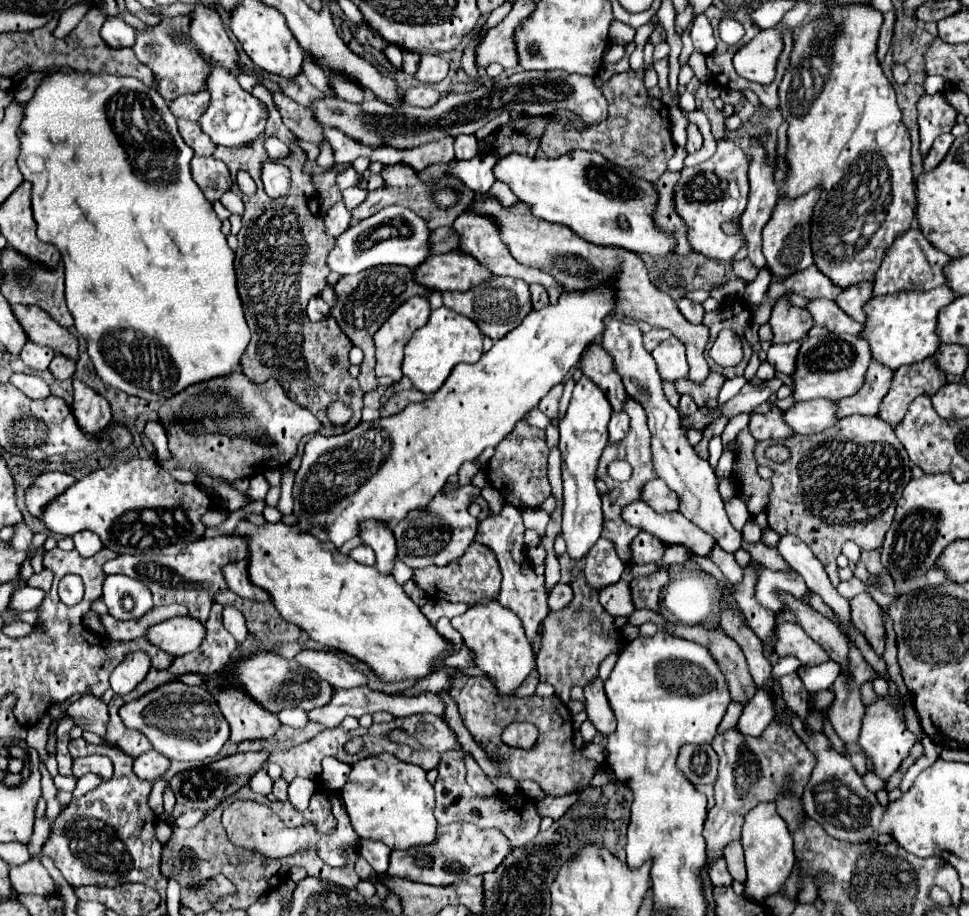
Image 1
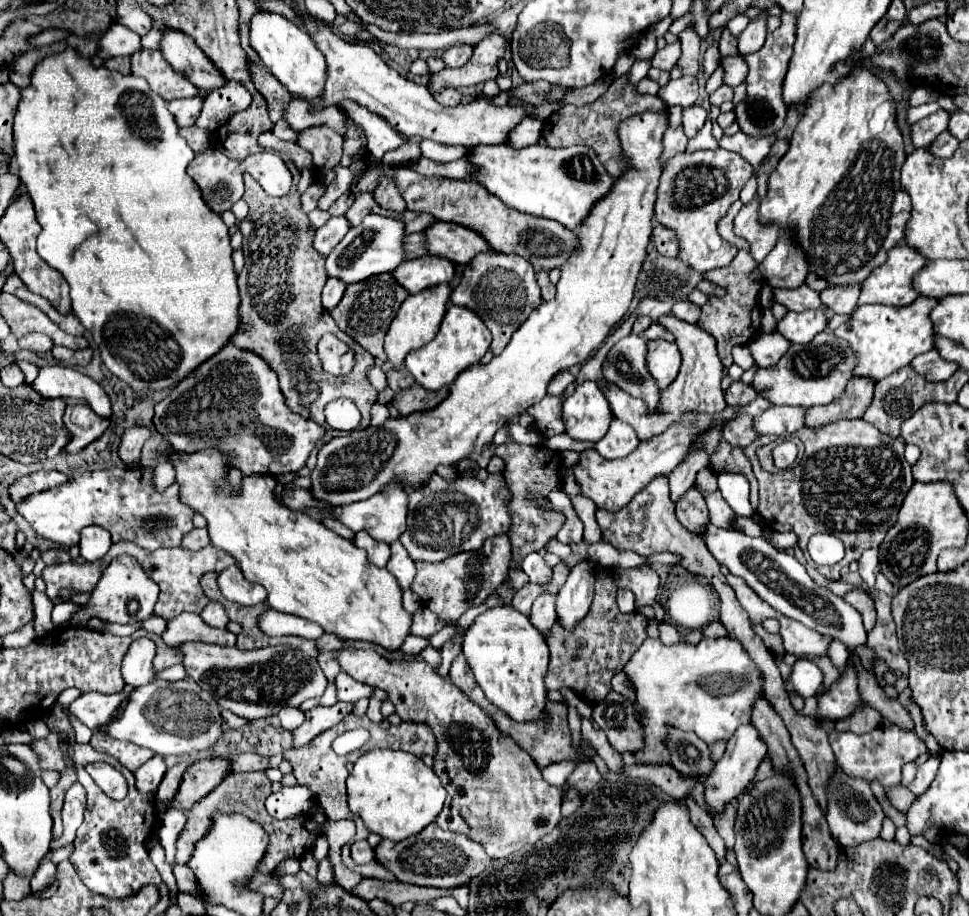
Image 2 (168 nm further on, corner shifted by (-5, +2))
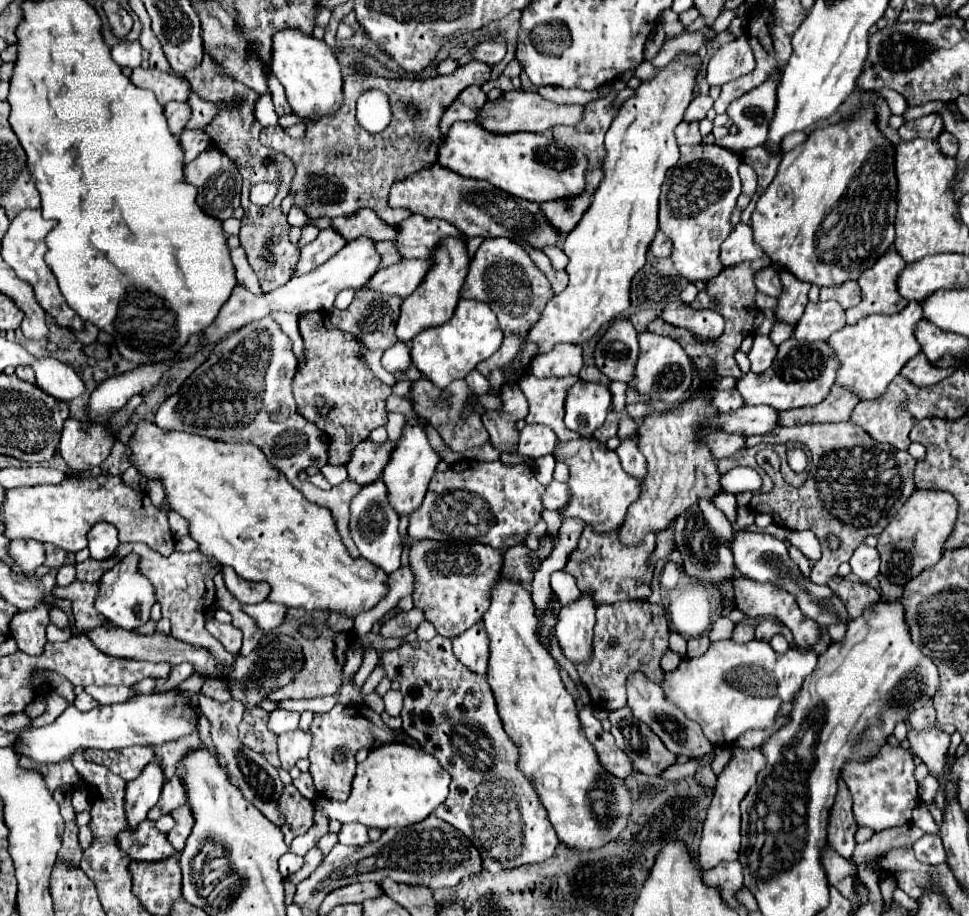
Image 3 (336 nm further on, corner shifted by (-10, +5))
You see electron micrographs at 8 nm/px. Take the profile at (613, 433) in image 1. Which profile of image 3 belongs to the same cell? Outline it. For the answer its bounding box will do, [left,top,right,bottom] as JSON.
[615,439,647,481]

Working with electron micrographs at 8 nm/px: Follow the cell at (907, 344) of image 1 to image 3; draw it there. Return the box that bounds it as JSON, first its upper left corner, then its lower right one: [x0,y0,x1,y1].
[829,301,923,399]

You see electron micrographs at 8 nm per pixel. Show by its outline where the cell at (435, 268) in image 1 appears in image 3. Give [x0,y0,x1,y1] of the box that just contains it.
[367,259,433,299]

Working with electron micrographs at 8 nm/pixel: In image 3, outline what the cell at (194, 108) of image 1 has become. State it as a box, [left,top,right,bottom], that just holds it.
[165,103,191,135]

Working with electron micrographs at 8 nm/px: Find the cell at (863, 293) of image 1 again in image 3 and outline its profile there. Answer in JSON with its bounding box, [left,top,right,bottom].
[821,281,861,309]

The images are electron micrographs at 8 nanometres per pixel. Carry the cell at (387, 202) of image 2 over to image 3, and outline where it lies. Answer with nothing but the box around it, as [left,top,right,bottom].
[261,48,491,223]

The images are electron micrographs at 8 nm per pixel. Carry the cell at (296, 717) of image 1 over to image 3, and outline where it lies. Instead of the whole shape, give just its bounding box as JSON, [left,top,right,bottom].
[269,709,299,735]

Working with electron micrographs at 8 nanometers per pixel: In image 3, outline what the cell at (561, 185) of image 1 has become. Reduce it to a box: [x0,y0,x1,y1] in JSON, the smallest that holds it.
[439,121,589,203]

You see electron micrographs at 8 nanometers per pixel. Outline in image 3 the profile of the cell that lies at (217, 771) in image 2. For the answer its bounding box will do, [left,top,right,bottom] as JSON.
[147,775,187,821]

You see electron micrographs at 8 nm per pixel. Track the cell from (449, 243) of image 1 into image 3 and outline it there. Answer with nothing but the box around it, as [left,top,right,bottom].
[377,241,403,267]

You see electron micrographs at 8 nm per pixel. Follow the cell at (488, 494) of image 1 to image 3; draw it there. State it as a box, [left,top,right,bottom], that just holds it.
[411,543,503,639]

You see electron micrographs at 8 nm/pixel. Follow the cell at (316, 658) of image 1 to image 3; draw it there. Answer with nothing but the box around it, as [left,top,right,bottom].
[381,635,559,873]

